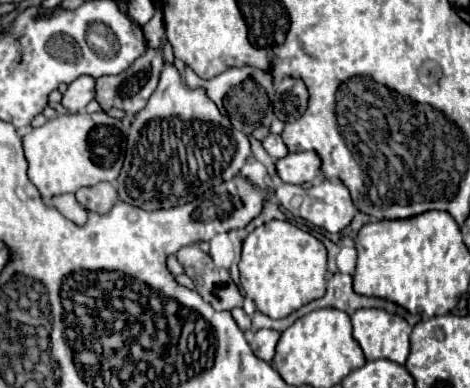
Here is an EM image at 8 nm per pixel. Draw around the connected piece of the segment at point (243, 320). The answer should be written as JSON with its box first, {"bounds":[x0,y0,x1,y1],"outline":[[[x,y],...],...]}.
{"bounds":[231,308,251,332],"outline":[[[233,308],[231,314],[233,314],[233,320],[237,322],[237,326],[239,326],[243,332],[247,332],[247,330],[251,328],[251,318],[243,312],[243,308]]]}

